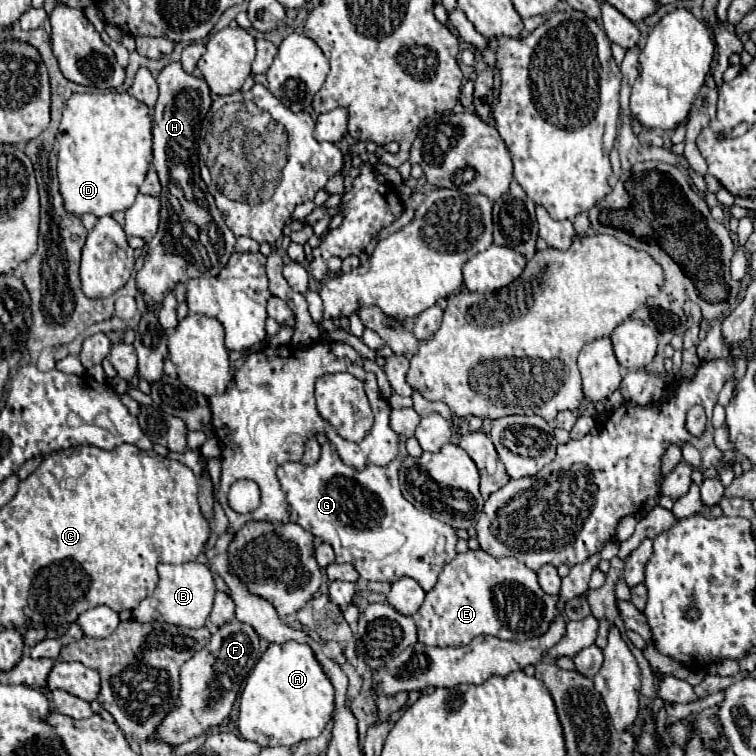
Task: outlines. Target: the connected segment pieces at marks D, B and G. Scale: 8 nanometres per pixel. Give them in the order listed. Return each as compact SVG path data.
M74 93L68 99L66 109L62 113L60 129L58 129L58 181L60 181L60 193L62 193L62 199L64 199L66 211L74 213L76 217L82 217L84 213L104 217L104 215L112 215L116 211L126 211L138 195L138 187L142 185L142 181L146 177L150 157L152 157L152 117L150 117L150 109L146 107L146 103L134 99L128 93Z
M190 561L190 563L182 563L182 565L160 563L158 565L158 575L160 575L158 589L154 591L154 595L144 599L132 611L132 617L140 623L164 621L164 623L170 623L170 625L190 627L190 629L204 627L204 623L210 615L210 609L212 609L214 593L216 593L212 571L200 561Z
M326 443L322 447L322 455L316 465L284 463L278 467L276 477L286 495L290 521L302 525L306 531L310 531L316 537L322 537L322 541L332 545L336 553L336 563L354 565L360 577L366 581L394 583L400 577L408 575L416 579L424 591L430 591L442 567L456 557L456 529L434 519L428 513L418 511L410 501L402 497L402 491L398 485L400 465L402 465L402 457L394 459L386 467L368 465L364 471L354 471L352 467L342 463L332 443Z

